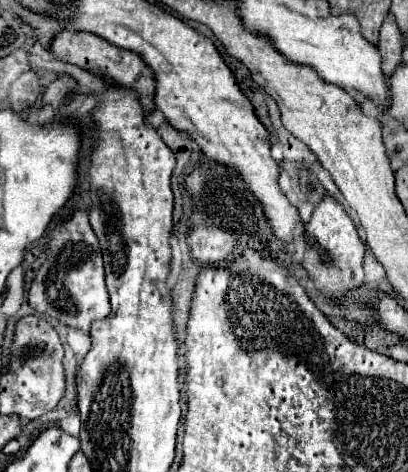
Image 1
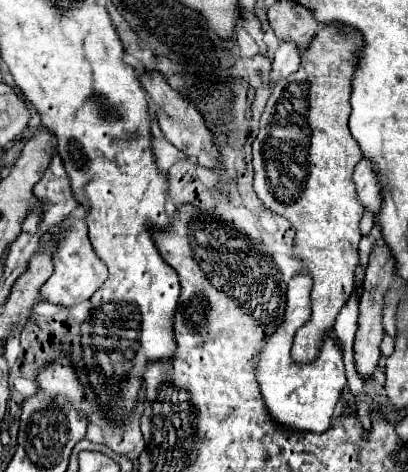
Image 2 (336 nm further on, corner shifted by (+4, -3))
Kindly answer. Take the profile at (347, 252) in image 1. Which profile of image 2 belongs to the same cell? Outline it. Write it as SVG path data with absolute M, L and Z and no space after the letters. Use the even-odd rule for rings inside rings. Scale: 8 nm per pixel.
M304 270L296 272L296 276L290 278L286 292L284 322L264 346L256 376L260 382L266 408L276 422L292 430L324 432L330 428L334 406L340 398L342 388L346 386L346 372L342 364L342 350L338 346L338 338L334 332L324 334L322 346L318 348L318 356L312 362L296 362L290 354L296 330L310 320L310 290L312 290L312 276L306 274Z

